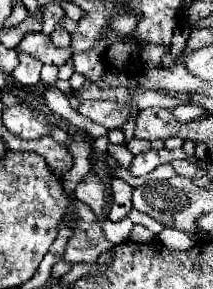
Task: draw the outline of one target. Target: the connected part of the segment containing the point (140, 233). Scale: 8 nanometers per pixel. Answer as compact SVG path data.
M134 225L134 229L130 231L130 239L132 241L138 241L138 243L150 243L150 241L154 241L154 239L158 239L152 231L148 231L146 227L142 227L142 225Z

